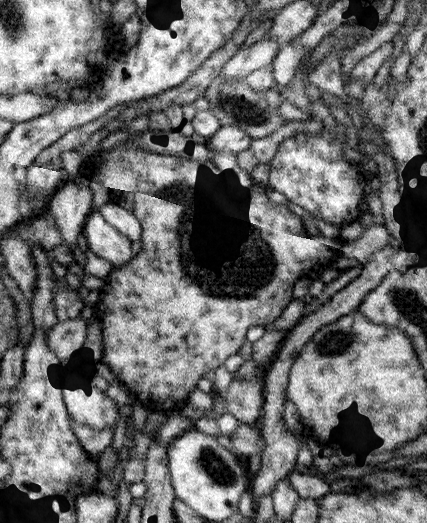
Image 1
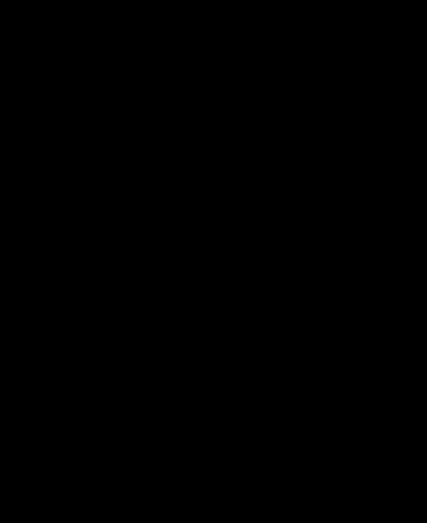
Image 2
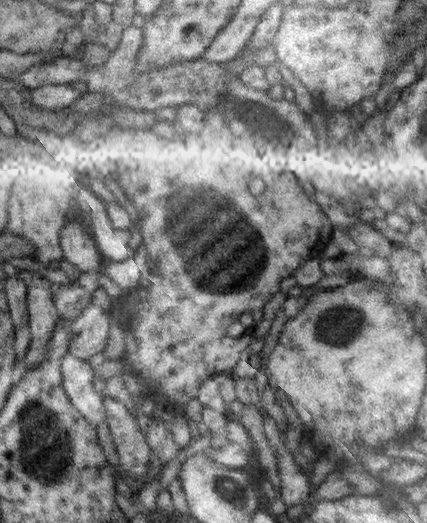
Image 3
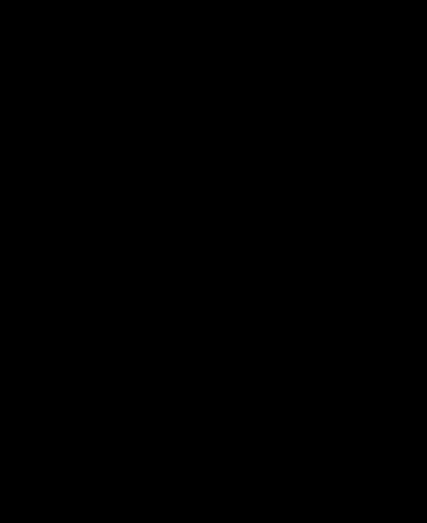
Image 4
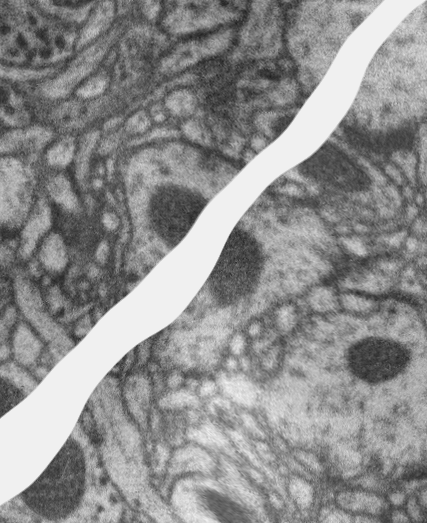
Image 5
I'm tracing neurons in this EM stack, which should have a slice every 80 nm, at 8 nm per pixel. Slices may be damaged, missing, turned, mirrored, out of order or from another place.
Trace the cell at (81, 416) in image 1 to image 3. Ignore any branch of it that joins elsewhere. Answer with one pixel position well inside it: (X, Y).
(77, 375)

